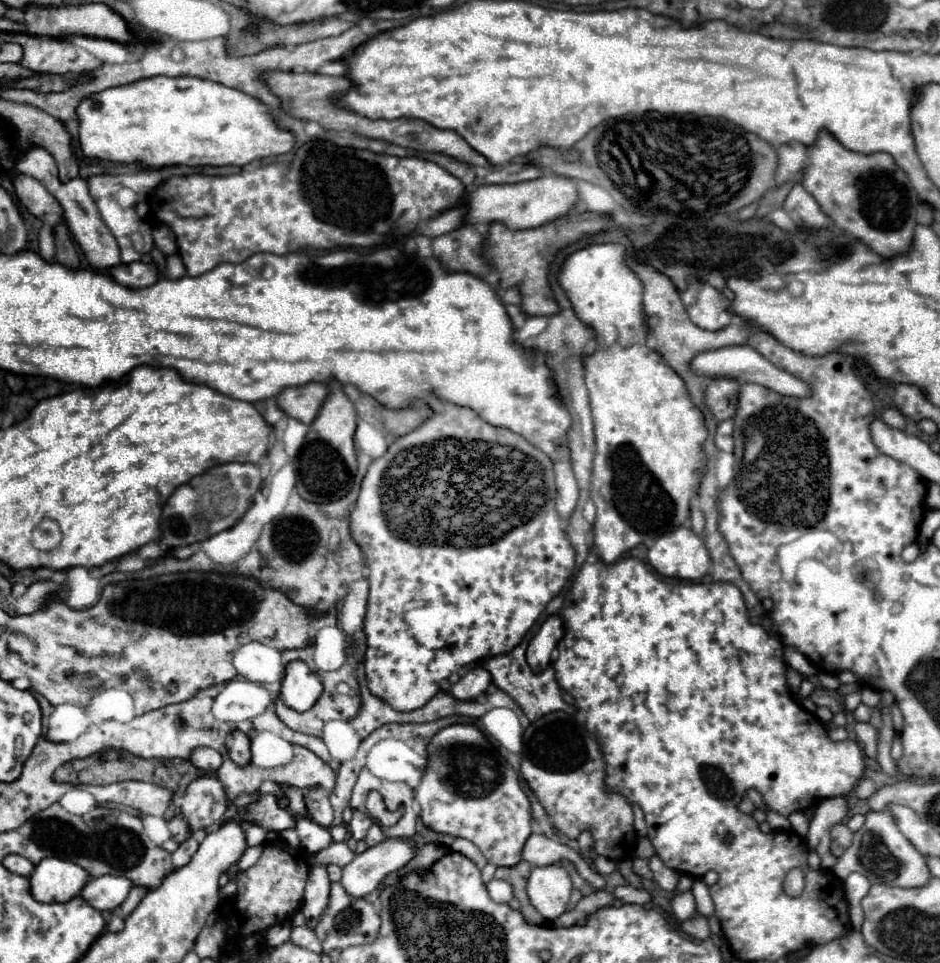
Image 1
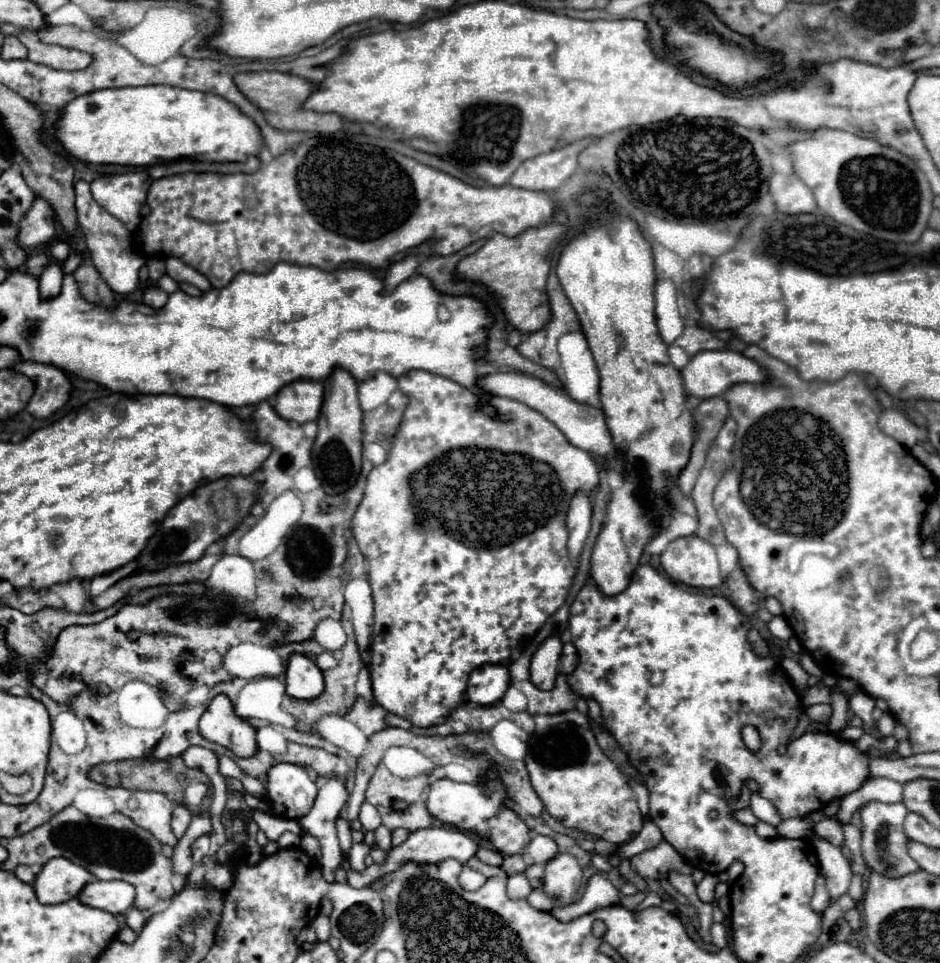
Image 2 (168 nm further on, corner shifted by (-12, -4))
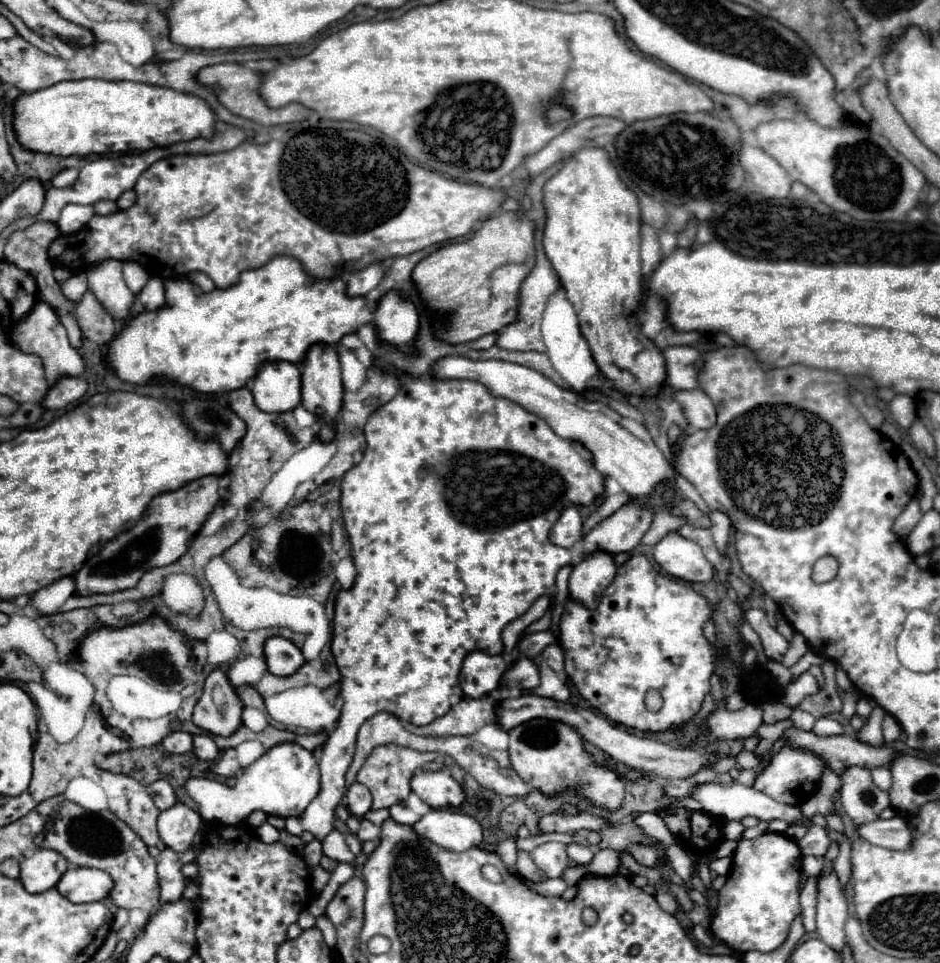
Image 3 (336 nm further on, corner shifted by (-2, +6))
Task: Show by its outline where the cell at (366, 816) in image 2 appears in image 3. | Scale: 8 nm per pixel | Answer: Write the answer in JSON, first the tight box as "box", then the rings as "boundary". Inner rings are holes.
{"box":[347,783,371,817],"boundary":[[[353,783],[347,789],[347,799],[349,799],[349,813],[355,817],[363,817],[371,809],[371,793],[365,789],[361,783]]]}

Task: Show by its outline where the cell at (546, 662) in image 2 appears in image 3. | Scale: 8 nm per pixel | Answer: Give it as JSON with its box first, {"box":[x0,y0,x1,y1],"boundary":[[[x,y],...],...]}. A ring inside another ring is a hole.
{"box":[503,657,539,689],"boundary":[[[521,657],[503,677],[503,685],[511,685],[515,687],[515,683],[521,689],[535,689],[539,685],[539,667],[533,659],[529,657]]]}

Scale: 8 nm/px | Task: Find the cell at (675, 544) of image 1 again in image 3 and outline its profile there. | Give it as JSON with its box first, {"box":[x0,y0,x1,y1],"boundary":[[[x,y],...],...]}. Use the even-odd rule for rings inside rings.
{"box":[655,531,713,583],"boundary":[[[669,531],[657,545],[655,545],[655,561],[661,565],[663,571],[669,575],[697,583],[697,581],[711,581],[713,567],[705,559],[701,547],[679,535],[677,531]]]}

